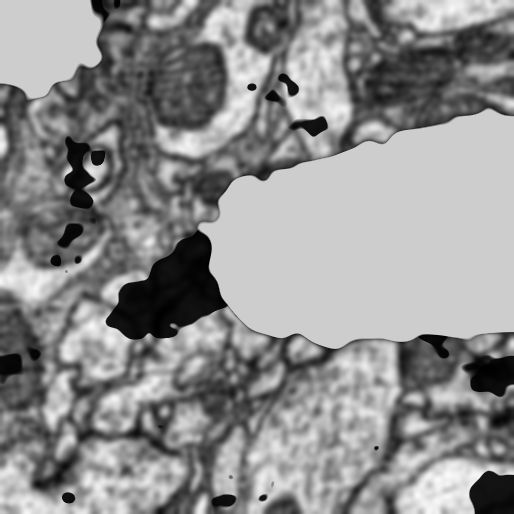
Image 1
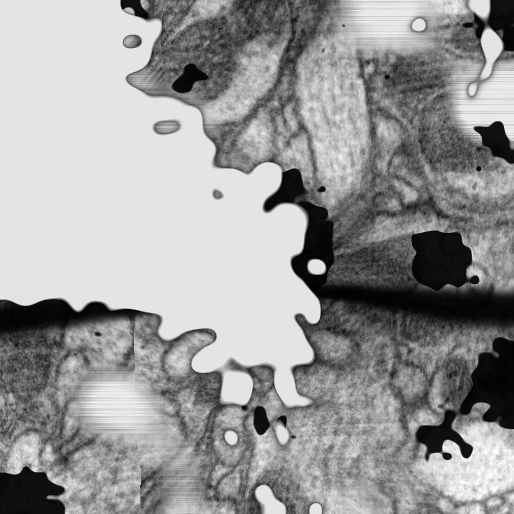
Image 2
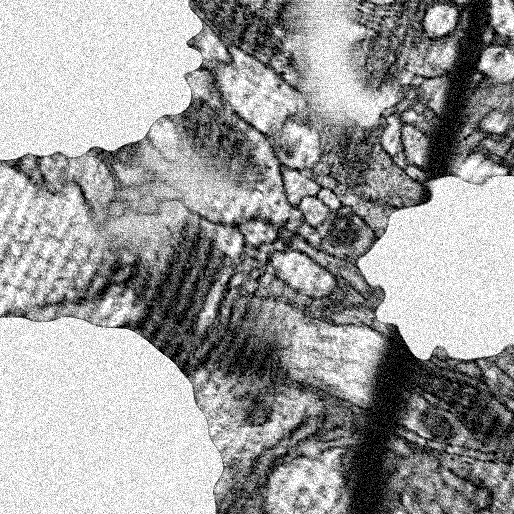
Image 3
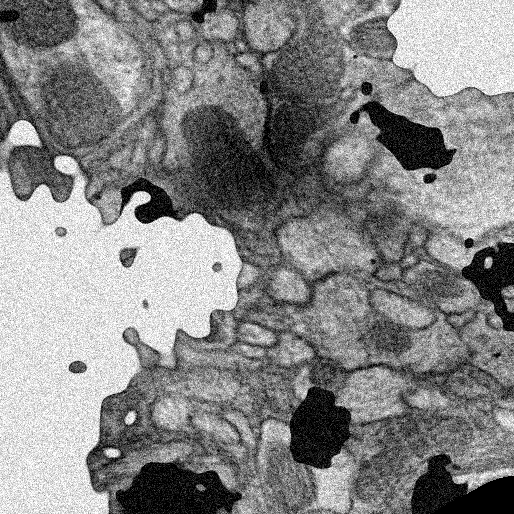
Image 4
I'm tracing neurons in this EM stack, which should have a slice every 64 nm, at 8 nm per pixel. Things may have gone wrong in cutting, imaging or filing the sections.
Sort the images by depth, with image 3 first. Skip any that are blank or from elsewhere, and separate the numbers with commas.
3, 4, 2, 1

